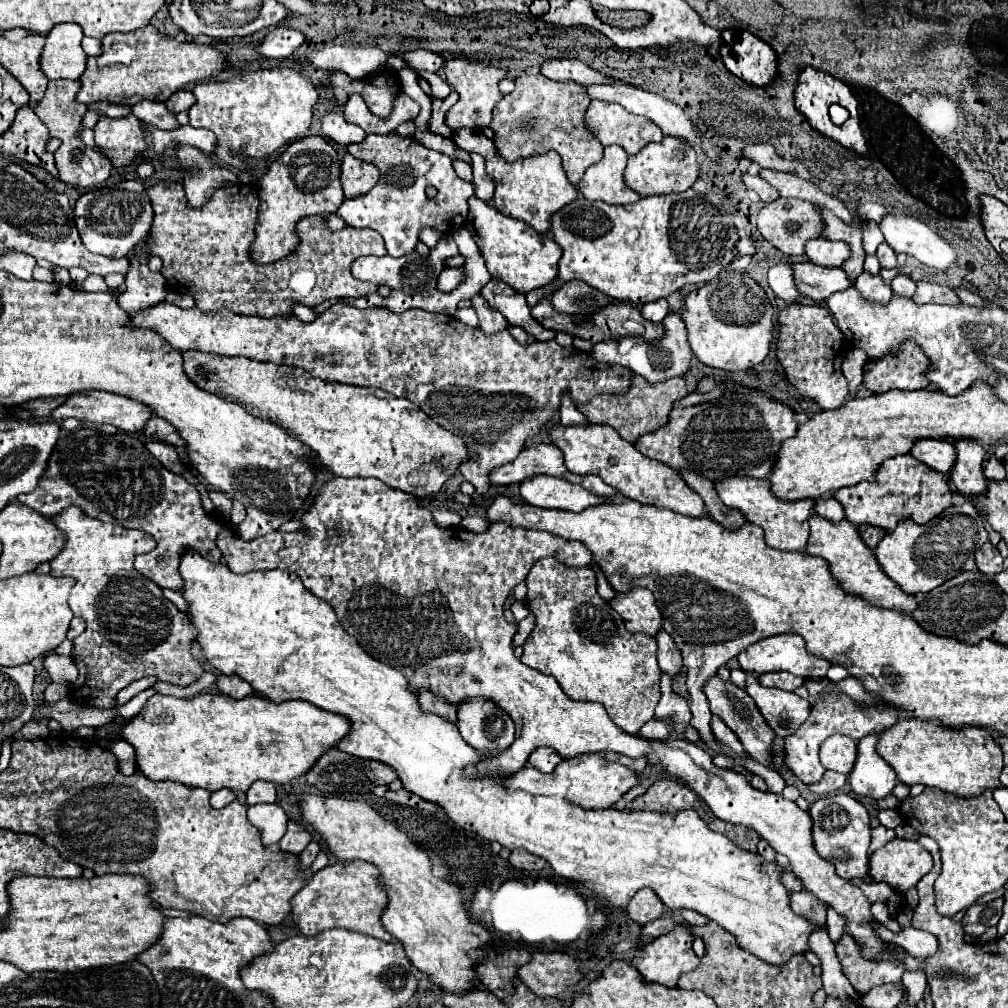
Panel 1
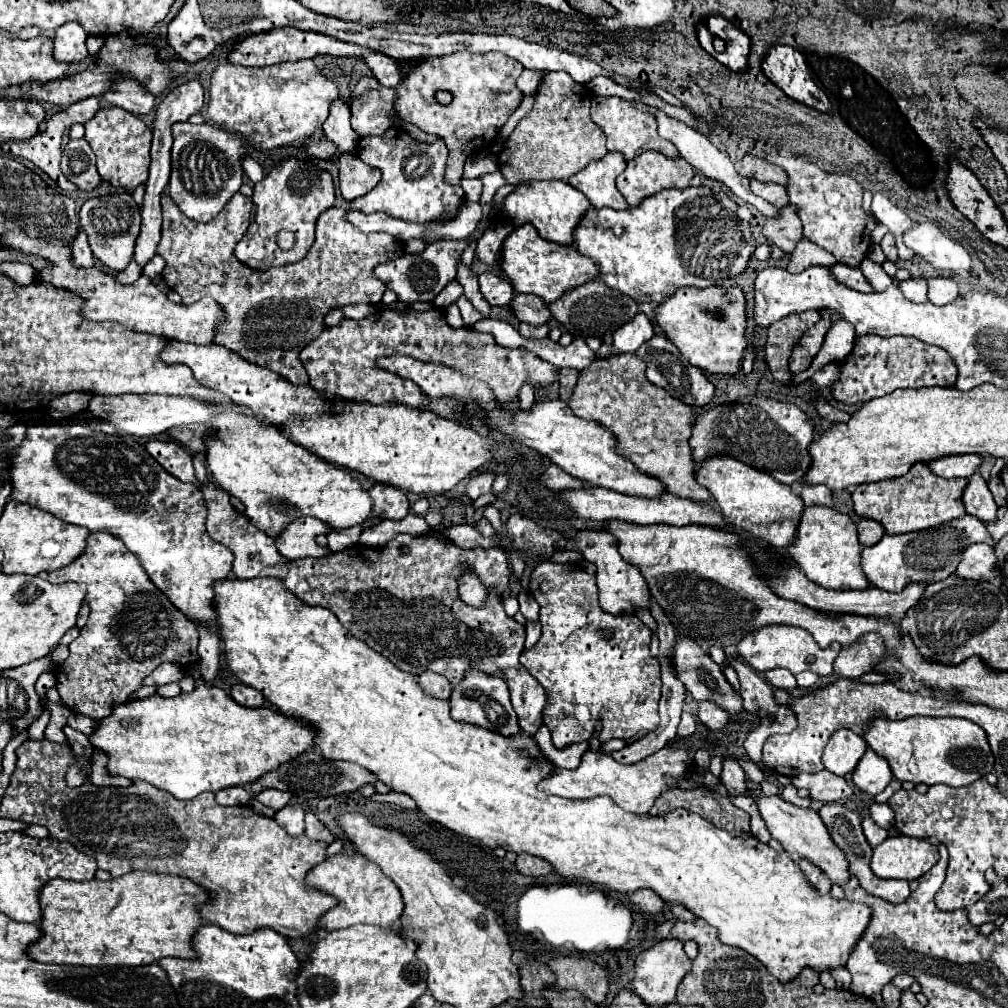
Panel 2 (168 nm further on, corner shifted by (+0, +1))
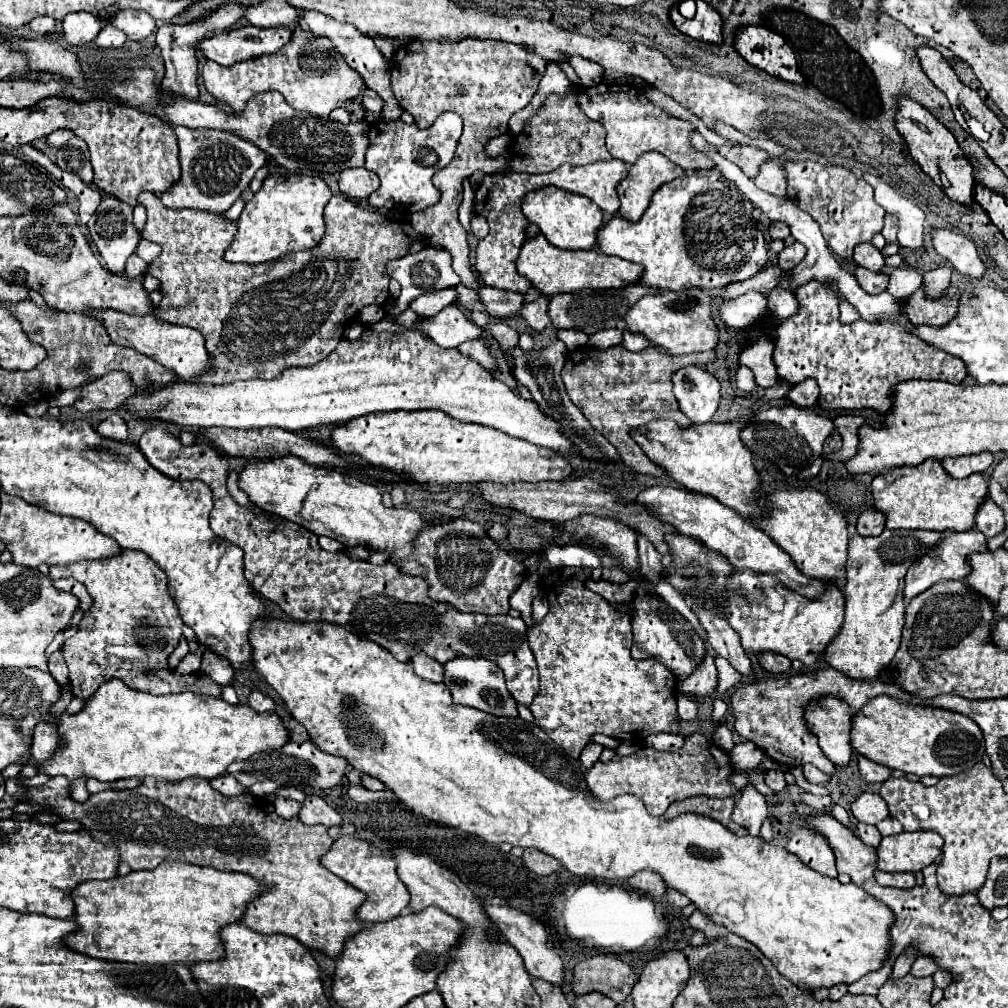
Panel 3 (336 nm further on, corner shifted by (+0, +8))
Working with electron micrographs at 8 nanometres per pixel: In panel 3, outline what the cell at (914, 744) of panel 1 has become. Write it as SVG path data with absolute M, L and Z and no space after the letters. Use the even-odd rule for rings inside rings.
M879 695L865 703L851 723L851 747L889 769L923 775L957 775L971 769L985 755L981 729L961 713L919 703L903 703L887 695Z

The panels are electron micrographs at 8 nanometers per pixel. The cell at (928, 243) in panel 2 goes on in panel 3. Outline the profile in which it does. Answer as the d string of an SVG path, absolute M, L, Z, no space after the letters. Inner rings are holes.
M939 229L933 235L935 251L945 257L959 273L981 279L985 275L985 265L979 259L979 253L975 251L975 243L959 233L953 233L949 229Z

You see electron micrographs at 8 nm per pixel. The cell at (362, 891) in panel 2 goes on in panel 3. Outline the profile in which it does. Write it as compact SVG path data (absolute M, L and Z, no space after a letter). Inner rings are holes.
M341 835L339 839L335 839L331 851L327 855L323 855L321 861L323 861L323 867L327 867L331 873L335 873L337 877L341 877L343 881L347 881L349 885L357 887L359 891L363 891L367 895L367 901L361 905L361 909L357 913L359 919L363 919L367 923L389 921L389 919L399 917L403 913L403 909L409 905L409 891L397 875L395 861L387 855L375 853L371 849L371 843L349 837L349 835Z

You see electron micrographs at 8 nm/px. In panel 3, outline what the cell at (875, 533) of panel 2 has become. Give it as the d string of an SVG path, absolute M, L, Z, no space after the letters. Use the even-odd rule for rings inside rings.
M871 507L859 515L859 521L857 521L859 535L877 537L883 533L883 529L885 529L885 515L881 511L877 511L875 507Z

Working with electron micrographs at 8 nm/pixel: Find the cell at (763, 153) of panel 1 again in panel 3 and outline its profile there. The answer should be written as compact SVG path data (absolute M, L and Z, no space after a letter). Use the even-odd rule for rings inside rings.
M793 161L785 163L787 171L787 195L795 199L803 211L807 211L821 227L827 245L843 259L851 259L855 245L871 241L883 229L885 211L873 199L873 187L855 177L845 167L823 167L817 161Z

